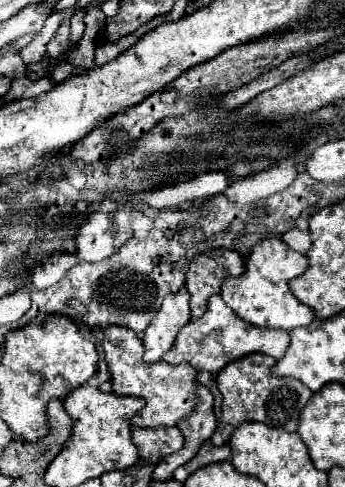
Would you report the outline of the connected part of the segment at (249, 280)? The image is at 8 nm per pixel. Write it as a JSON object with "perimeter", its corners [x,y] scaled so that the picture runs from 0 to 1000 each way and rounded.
{"perimeter":[[[803,487],[762,491],[728,511],[710,561],[693,569],[652,573],[641,589],[641,610],[722,667],[768,676],[803,676],[803,667],[832,667],[826,671],[832,680],[861,671],[896,671],[896,663],[907,663],[913,655],[913,643],[878,622],[867,622],[838,593],[838,577],[867,569],[890,548],[896,548],[890,524],[838,511]]]}

